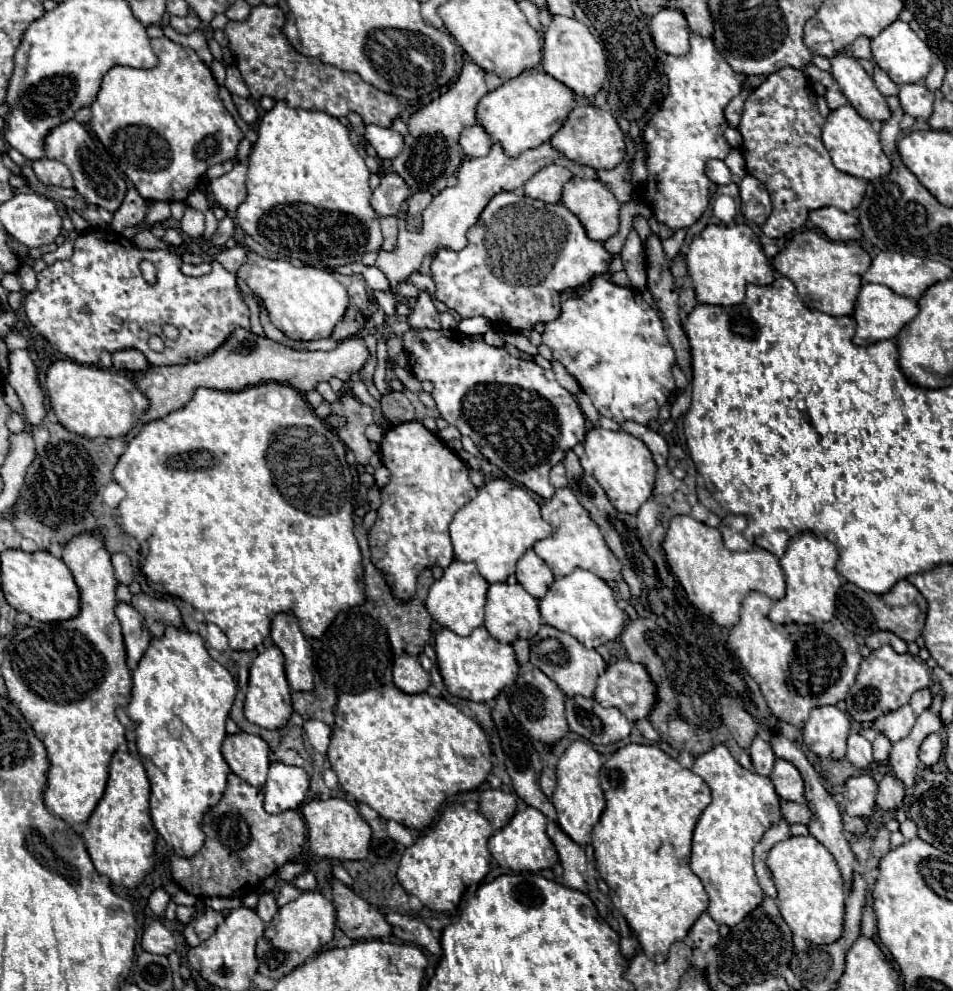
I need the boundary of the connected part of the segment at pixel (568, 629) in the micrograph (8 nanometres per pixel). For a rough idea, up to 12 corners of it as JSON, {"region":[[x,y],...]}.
{"region":[[585,569],[539,601],[547,625],[587,649],[625,627],[613,589]]}

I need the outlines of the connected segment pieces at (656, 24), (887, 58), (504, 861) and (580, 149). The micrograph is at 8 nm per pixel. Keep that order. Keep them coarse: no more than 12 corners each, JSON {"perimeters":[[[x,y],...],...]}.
{"perimeters":[[[681,11],[651,17],[655,47],[669,55],[689,51],[691,29]],[[905,21],[871,39],[897,85],[927,77],[934,56]],[[535,807],[513,815],[489,839],[493,859],[511,871],[559,861]],[[577,105],[551,145],[567,159],[613,169],[625,133],[595,105]]]}

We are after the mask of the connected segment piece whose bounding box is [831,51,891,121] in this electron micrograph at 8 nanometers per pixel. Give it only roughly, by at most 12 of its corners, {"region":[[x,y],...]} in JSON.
{"region":[[847,51],[831,61],[833,79],[861,117],[891,117],[885,97]]}

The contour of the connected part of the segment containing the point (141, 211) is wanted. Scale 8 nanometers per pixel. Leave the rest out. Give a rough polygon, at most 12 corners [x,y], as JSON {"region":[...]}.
{"region":[[129,189],[109,227],[121,233],[141,223],[147,211],[145,199]]}

